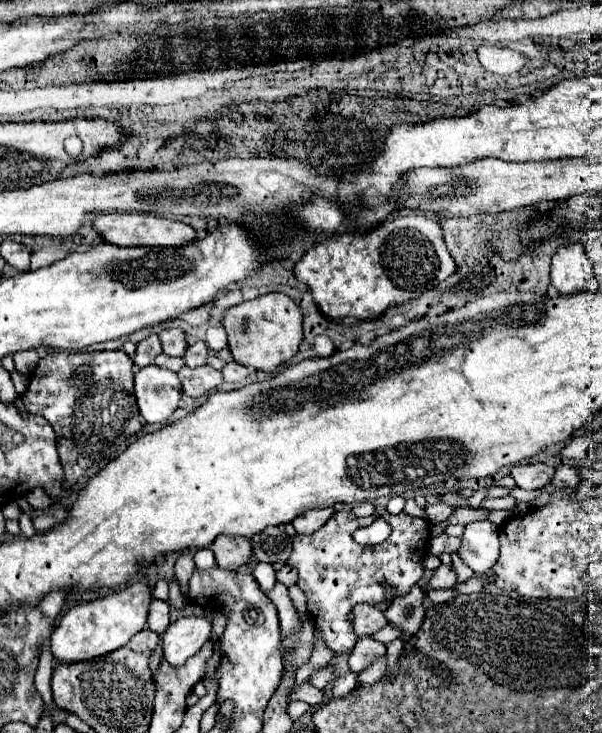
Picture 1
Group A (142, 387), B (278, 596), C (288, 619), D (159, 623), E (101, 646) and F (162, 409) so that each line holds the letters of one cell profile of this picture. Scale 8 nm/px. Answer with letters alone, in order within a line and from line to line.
A F
B C
D
E

